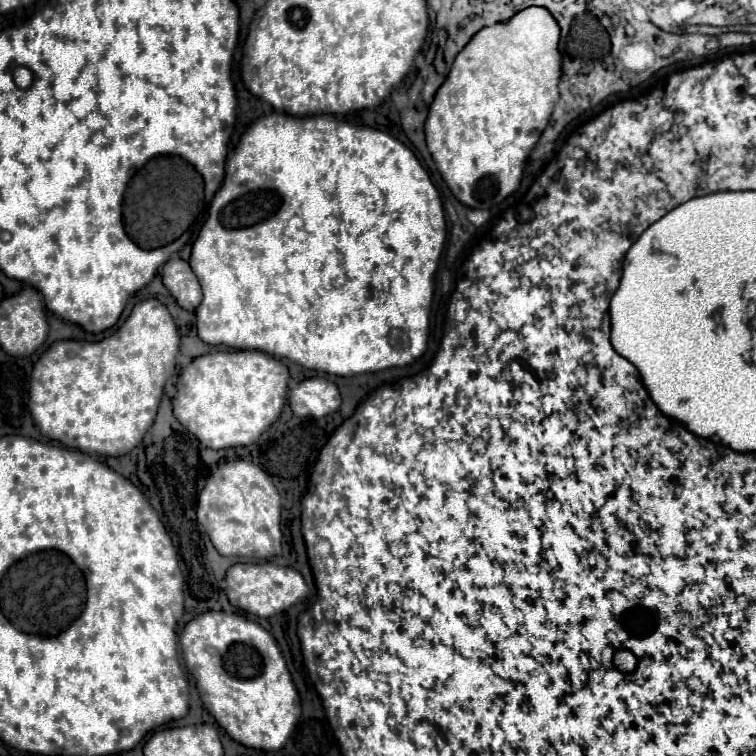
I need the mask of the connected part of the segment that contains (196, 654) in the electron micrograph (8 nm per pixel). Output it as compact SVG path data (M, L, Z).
M206 611L186 623L180 635L180 649L186 669L196 679L204 707L234 741L262 751L276 751L284 747L297 729L301 715L300 699L274 637L262 625L238 613Z

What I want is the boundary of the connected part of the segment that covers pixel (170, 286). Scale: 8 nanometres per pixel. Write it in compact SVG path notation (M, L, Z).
M172 255L172 259L168 259L168 263L162 267L162 283L178 301L180 307L194 311L200 305L202 299L200 283L190 265L178 255Z

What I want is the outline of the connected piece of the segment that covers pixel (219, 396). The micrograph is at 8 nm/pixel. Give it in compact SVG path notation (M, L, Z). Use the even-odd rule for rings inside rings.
M218 351L196 357L188 367L182 369L176 383L176 397L172 401L176 419L198 437L202 447L224 449L254 443L280 415L286 391L288 391L288 369L282 361L262 351Z

